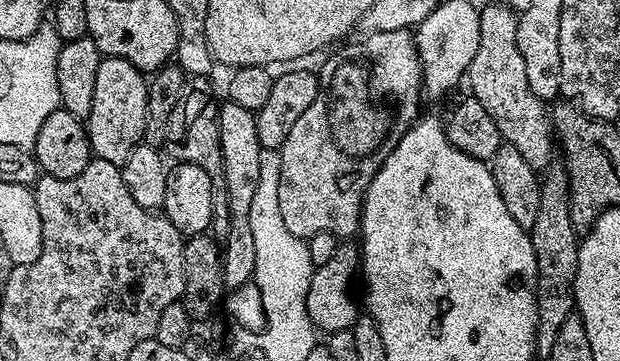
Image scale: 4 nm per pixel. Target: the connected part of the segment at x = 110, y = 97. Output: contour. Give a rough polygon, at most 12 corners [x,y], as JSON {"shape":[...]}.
{"shape":[[101,59],[87,117],[96,159],[118,166],[142,143],[149,86]]}

